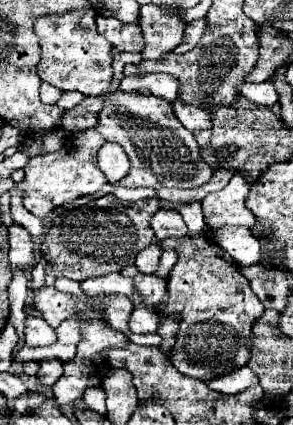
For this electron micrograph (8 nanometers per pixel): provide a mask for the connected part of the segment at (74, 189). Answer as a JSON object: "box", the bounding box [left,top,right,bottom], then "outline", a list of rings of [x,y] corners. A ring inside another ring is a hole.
{"box":[17,131,107,217],"outline":[[[77,131],[69,135],[61,147],[61,151],[51,153],[51,155],[37,155],[29,159],[29,165],[25,167],[25,179],[17,183],[23,193],[25,193],[25,207],[37,215],[37,217],[47,217],[51,211],[55,211],[59,205],[65,205],[77,197],[97,193],[107,185],[107,177],[101,173],[97,165],[97,153],[105,139],[95,131]]]}

